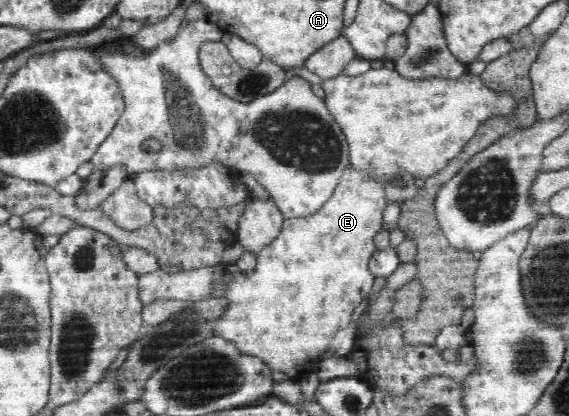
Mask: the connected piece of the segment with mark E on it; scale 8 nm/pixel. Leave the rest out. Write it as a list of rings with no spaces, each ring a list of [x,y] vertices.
[[[385,67],[379,69],[370,68],[367,72],[359,76],[345,76],[341,73],[339,76],[335,76],[335,78],[325,78],[322,80],[321,86],[325,91],[326,96],[323,100],[326,103],[329,113],[334,116],[335,121],[339,124],[345,136],[347,136],[350,166],[341,177],[339,186],[333,192],[333,196],[323,204],[323,208],[319,212],[315,212],[311,216],[284,219],[284,228],[279,234],[279,237],[257,254],[257,264],[253,270],[240,271],[236,269],[235,273],[231,269],[227,278],[229,288],[227,288],[227,294],[225,294],[225,297],[227,297],[227,310],[223,312],[223,316],[219,316],[219,320],[215,321],[215,328],[213,328],[213,335],[223,337],[235,343],[235,346],[245,354],[259,357],[273,371],[283,372],[288,375],[288,379],[299,381],[307,379],[307,376],[310,376],[316,371],[318,363],[327,352],[333,352],[335,356],[346,356],[352,352],[352,346],[358,334],[357,322],[353,323],[353,312],[361,304],[363,298],[367,294],[370,294],[373,280],[376,278],[371,273],[368,264],[371,256],[376,251],[373,240],[375,235],[382,229],[383,210],[388,206],[383,185],[387,184],[387,182],[393,182],[393,180],[399,180],[399,172],[401,170],[405,170],[405,172],[408,172],[414,178],[424,180],[431,178],[431,176],[446,168],[449,162],[460,154],[463,146],[477,135],[481,125],[486,124],[490,119],[496,118],[496,116],[512,116],[516,112],[515,97],[507,92],[498,94],[494,88],[487,86],[481,80],[480,75],[473,75],[470,72],[463,74],[463,76],[455,80],[441,77],[413,80],[403,78],[396,69],[389,70]]]

